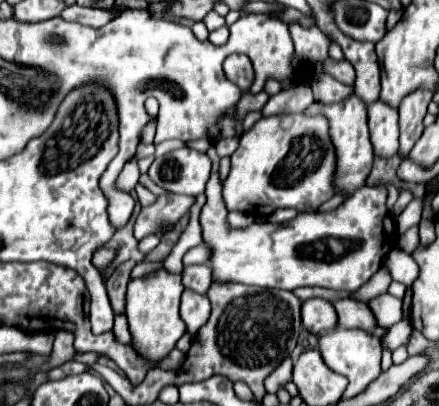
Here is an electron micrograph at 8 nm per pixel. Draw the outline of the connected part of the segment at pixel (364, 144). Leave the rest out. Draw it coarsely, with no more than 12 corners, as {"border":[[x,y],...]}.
{"border":[[351,94],[305,110],[329,120],[335,190],[353,194],[369,176],[367,106]]}

